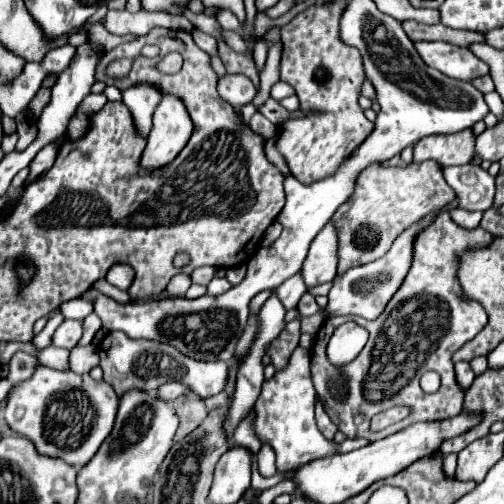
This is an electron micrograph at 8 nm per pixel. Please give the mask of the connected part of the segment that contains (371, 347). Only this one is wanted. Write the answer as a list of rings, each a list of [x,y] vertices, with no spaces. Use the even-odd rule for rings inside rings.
[[[438,212],[434,220],[414,236],[410,272],[392,300],[386,304],[384,312],[376,320],[358,316],[350,318],[368,328],[370,340],[352,364],[338,370],[338,376],[332,376],[332,366],[326,358],[326,344],[332,332],[348,318],[328,318],[318,330],[316,344],[312,346],[312,382],[330,420],[338,424],[348,438],[372,440],[368,430],[370,418],[392,406],[412,406],[412,414],[394,424],[390,434],[400,432],[416,422],[436,422],[458,416],[464,402],[464,390],[454,376],[454,364],[450,358],[462,344],[472,340],[484,328],[486,312],[478,302],[468,300],[462,294],[462,288],[456,280],[456,256],[470,246],[484,246],[490,240],[492,234],[486,234],[482,228],[462,230],[460,226],[452,224],[450,212]],[[428,370],[438,372],[442,378],[440,390],[434,394],[422,392],[418,384],[420,376]],[[334,380],[346,380],[350,390],[346,398],[332,396],[330,382]]]

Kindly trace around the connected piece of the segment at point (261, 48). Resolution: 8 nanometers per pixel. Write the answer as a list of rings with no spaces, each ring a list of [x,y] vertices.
[[[260,40],[260,44],[256,44],[256,46],[254,46],[254,62],[256,62],[258,72],[262,72],[262,70],[264,70],[264,66],[266,66],[266,52],[268,52],[266,42],[264,42],[264,40]]]

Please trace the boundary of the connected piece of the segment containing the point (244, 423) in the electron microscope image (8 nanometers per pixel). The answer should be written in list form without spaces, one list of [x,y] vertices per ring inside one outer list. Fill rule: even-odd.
[[[254,409],[250,411],[248,416],[242,420],[234,433],[234,440],[252,450],[254,454],[258,452],[261,448],[261,443],[256,437],[253,430],[253,419],[255,416]]]

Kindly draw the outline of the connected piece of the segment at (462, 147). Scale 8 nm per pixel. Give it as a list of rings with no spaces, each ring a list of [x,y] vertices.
[[[472,128],[464,132],[456,132],[452,136],[432,134],[416,142],[414,146],[414,162],[436,160],[442,168],[468,164],[474,158],[474,134]]]

